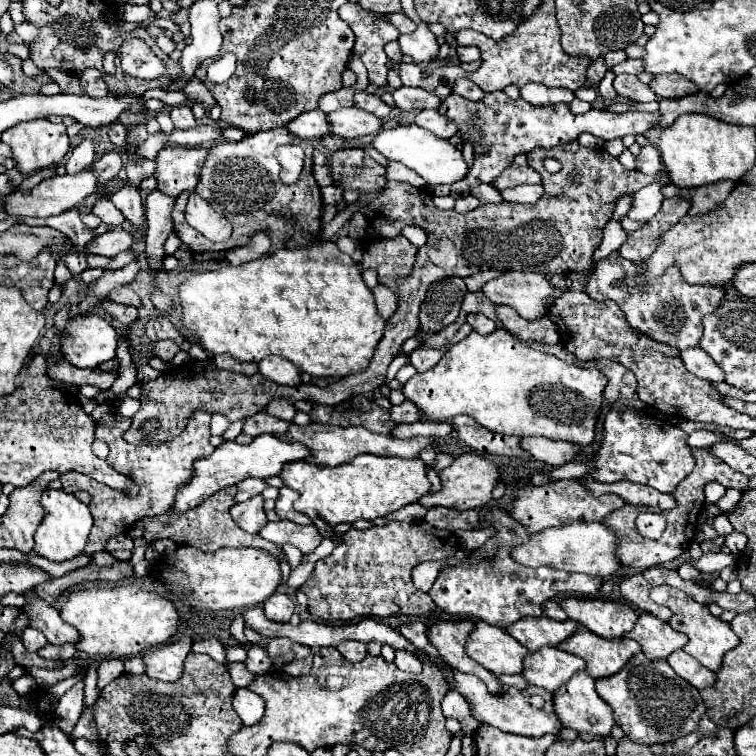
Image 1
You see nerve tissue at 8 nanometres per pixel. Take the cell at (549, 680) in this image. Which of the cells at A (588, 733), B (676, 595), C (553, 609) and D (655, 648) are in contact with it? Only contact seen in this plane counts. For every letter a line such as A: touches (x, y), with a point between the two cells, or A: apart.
A: touches (568, 680)
B: apart
C: apart
D: apart

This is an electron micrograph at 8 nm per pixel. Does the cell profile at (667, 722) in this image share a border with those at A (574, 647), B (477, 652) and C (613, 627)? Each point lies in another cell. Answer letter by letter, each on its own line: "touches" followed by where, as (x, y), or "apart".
A: touches (619, 670)
B: apart
C: apart

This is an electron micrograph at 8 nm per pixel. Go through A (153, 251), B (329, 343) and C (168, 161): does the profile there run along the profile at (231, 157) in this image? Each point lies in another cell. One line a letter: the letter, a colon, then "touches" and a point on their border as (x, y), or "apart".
A: touches (171, 215)
B: touches (296, 246)
C: touches (201, 168)

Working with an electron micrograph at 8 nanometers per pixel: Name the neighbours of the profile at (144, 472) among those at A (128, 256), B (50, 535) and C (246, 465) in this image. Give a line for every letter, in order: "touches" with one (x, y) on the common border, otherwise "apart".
A: apart
B: touches (91, 527)
C: touches (191, 477)

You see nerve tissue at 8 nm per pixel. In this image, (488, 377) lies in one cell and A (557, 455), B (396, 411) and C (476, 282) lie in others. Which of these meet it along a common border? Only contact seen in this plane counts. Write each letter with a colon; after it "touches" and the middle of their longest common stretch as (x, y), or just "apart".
A: touches (552, 438)
B: touches (415, 406)
C: apart

